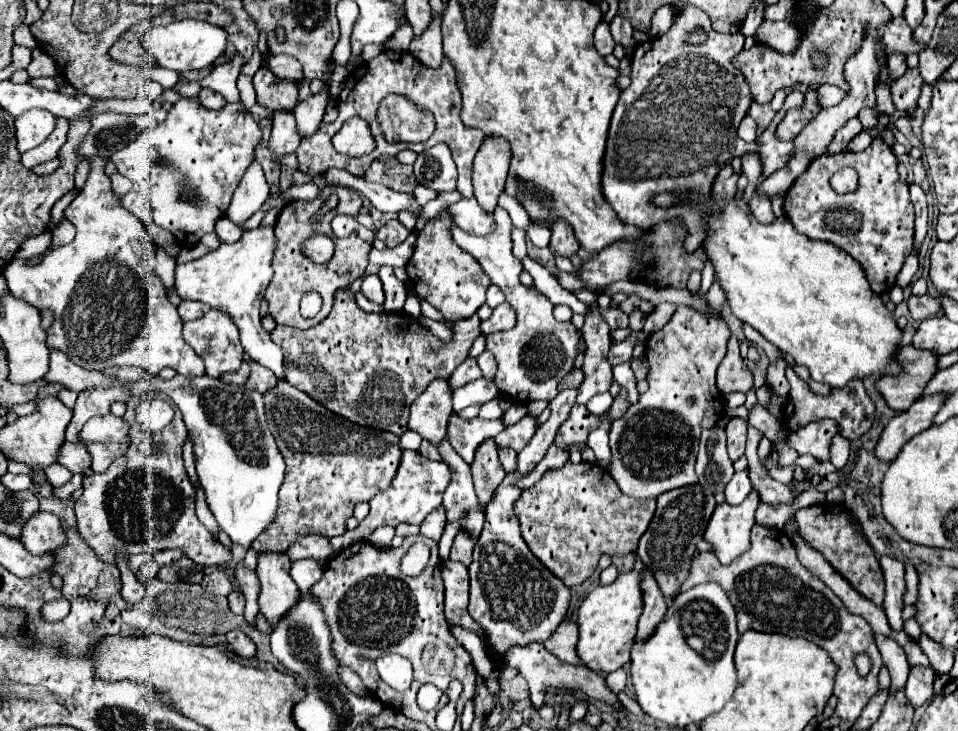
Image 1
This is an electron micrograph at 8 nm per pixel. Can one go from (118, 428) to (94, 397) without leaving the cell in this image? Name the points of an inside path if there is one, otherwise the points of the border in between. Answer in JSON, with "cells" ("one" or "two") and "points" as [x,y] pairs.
{"cells":"two","points":[[80,441],[79,432],[87,423],[87,420],[90,420],[95,416],[106,416],[110,413]]}

